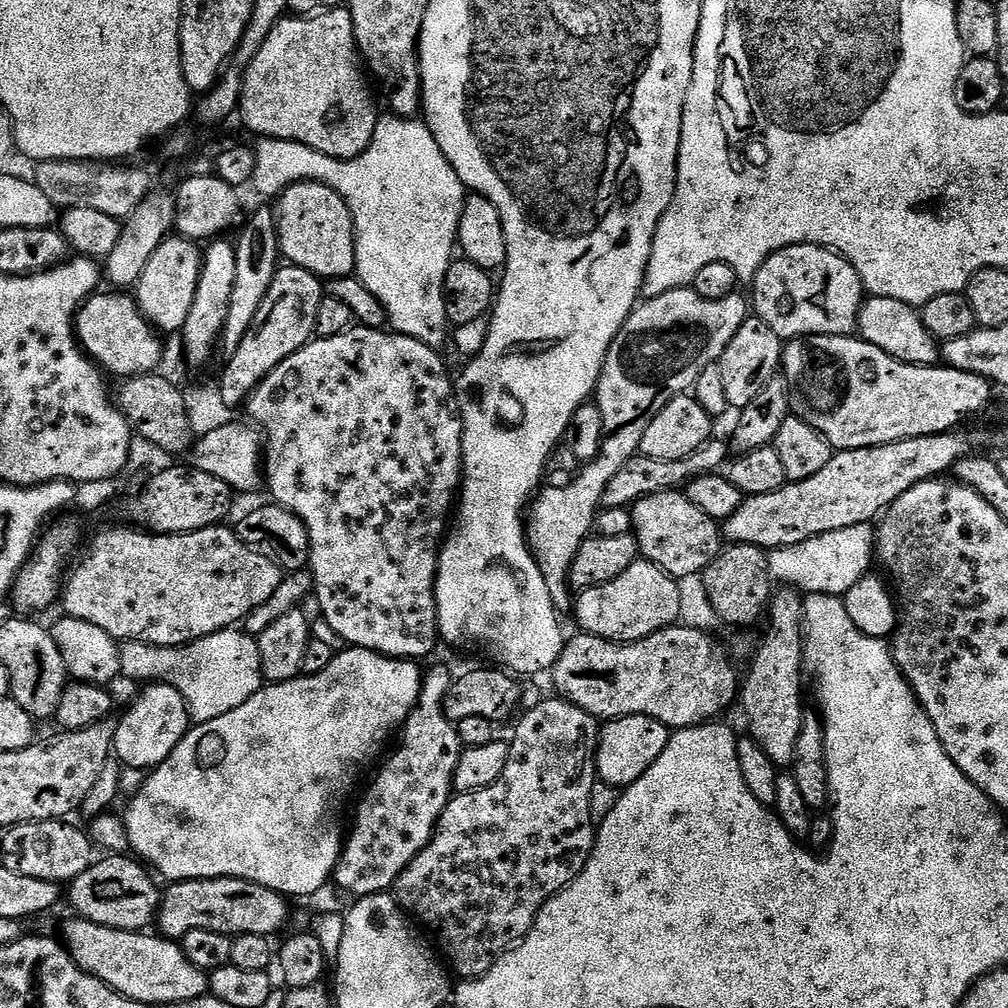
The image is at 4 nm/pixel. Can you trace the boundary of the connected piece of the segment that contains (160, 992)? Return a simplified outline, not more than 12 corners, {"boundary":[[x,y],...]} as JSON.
{"boundary":[[72,918],[73,962],[126,998],[178,1006],[209,973],[159,934]]}

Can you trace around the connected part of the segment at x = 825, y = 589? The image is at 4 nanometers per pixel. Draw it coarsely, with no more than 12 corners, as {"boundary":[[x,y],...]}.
{"boundary":[[869,523],[771,549],[768,576],[841,597],[869,573]]}

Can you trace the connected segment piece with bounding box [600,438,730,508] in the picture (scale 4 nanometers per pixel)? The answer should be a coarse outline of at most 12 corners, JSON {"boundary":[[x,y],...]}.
{"boundary":[[709,440],[681,460],[637,454],[610,478],[600,503],[628,508],[715,473],[729,445]]}

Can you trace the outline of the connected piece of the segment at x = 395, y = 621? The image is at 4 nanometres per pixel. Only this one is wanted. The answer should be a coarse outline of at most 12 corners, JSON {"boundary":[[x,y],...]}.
{"boundary":[[356,326],[246,401],[345,645],[423,661],[464,424]]}

